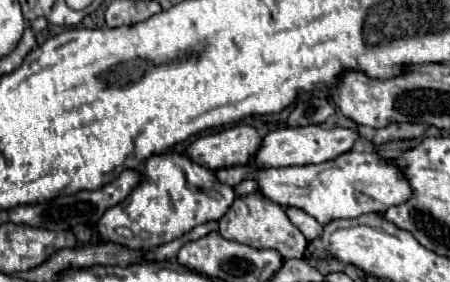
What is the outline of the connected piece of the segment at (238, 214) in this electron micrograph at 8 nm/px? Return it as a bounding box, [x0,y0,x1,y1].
[219,192,307,260]

